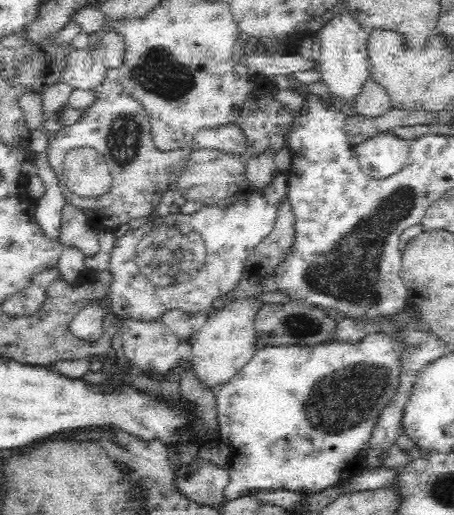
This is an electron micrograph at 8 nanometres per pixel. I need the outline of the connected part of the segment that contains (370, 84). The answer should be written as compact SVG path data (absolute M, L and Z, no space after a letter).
M370 77L363 83L361 96L357 99L353 110L357 115L363 115L365 118L377 118L391 112L393 105L389 95L381 85L377 85Z

